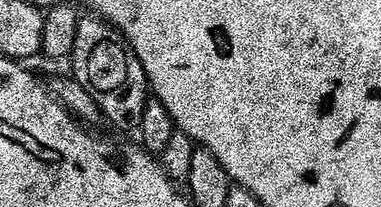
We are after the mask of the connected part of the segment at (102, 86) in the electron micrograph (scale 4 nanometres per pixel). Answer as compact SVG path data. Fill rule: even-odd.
M81 18L78 25L78 37L70 56L71 74L92 95L105 120L109 119L116 127L139 128L150 98L150 84L142 61L119 28L107 19L91 18Z

